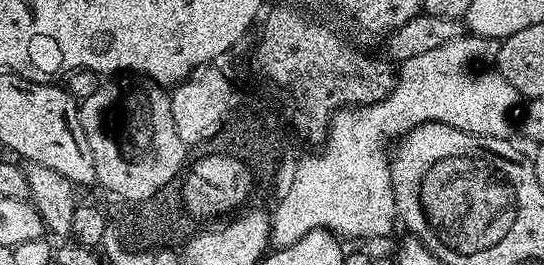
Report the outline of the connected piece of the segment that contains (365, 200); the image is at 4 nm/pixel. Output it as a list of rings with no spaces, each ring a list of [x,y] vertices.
[[[465,33],[461,37],[440,45],[421,57],[409,57],[402,60],[398,68],[395,88],[379,103],[368,103],[354,109],[340,109],[331,116],[327,128],[327,137],[316,155],[304,154],[299,172],[294,178],[291,194],[283,200],[283,206],[270,212],[270,246],[282,249],[301,241],[305,233],[330,231],[336,237],[347,239],[379,239],[397,227],[395,210],[395,190],[391,180],[389,151],[383,148],[386,139],[398,140],[411,128],[422,123],[444,123],[461,129],[465,133],[488,135],[498,139],[508,138],[511,131],[511,110],[521,97],[497,66],[499,58],[498,39],[486,39],[480,35]]]

